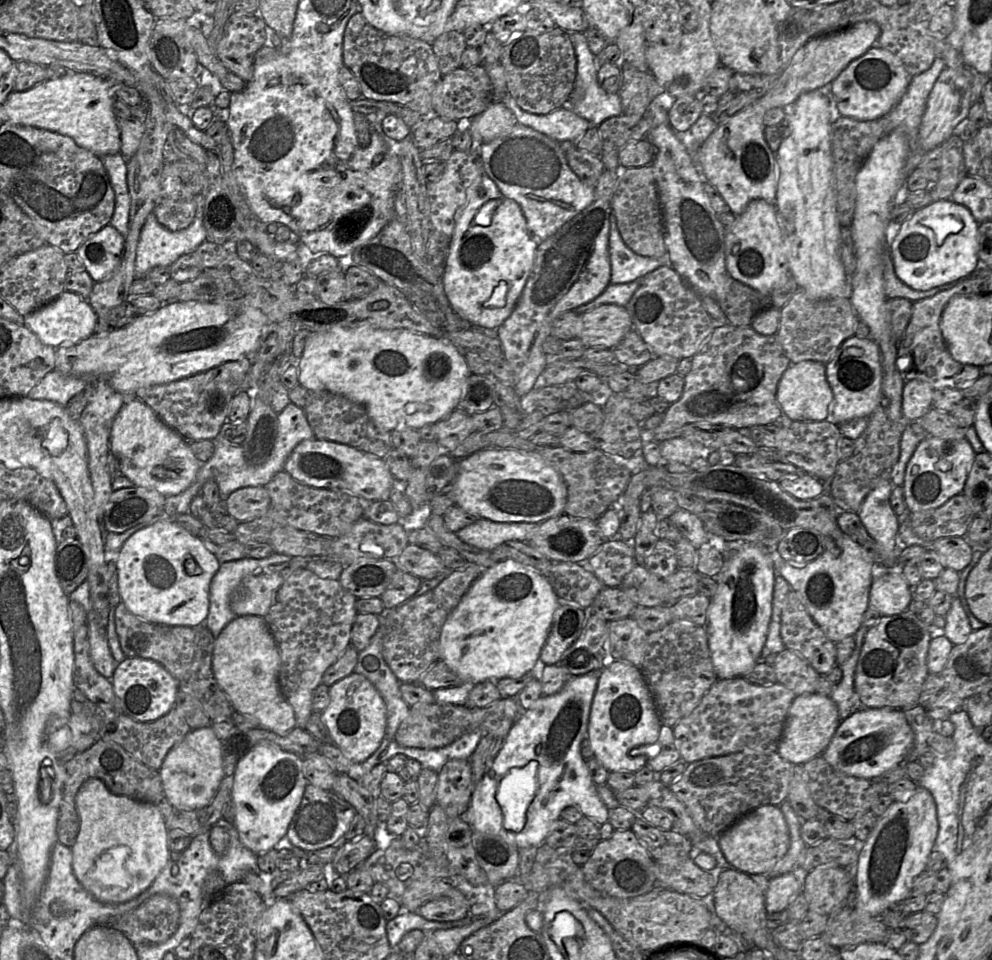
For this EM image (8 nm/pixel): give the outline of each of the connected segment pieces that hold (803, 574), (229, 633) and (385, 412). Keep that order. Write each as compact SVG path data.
M846 534L843 536L842 553L840 556L835 557L828 550L825 550L814 561L804 566L793 565L785 561L776 549L768 550L773 558L777 574L784 577L792 590L800 594L807 611L824 631L828 639L838 643L846 637L855 636L863 623L864 613L870 606L870 588L876 576L876 566L877 569L882 569L880 565L875 565L870 553Z
M236 616L215 640L212 670L235 711L254 717L260 727L285 736L296 725L292 706L284 697L280 683L280 651L264 617Z
M367 326L310 332L296 366L299 385L309 392L329 391L363 405L373 422L389 432L398 428L419 429L447 417L456 409L465 381L471 374L463 351L441 336L424 335L404 328Z

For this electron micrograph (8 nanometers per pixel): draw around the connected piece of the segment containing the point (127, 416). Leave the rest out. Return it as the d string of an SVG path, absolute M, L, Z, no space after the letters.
M136 398L125 402L115 417L109 451L118 461L121 475L130 479L135 486L156 490L166 497L186 490L195 481L203 464L192 452L188 440Z

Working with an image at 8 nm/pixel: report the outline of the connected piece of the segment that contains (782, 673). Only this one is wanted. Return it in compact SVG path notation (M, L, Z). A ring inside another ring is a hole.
M785 648L778 653L773 667L777 681L796 696L816 693L817 681L821 675L795 651Z

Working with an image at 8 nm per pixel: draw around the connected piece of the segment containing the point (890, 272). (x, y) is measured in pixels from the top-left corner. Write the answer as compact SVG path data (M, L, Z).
M888 248L884 252L883 280L887 298L906 298L913 303L948 290L960 282L950 282L925 291L914 290L896 276Z

